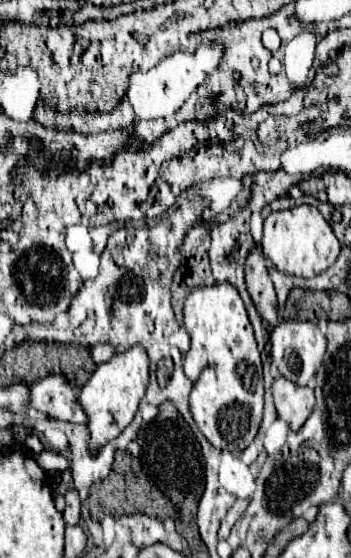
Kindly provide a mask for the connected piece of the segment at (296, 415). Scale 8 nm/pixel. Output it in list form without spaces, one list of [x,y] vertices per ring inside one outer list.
[[[278,377],[272,383],[272,393],[278,417],[284,419],[292,431],[298,431],[306,423],[308,415],[316,405],[314,391],[310,387],[302,387],[284,377]]]

